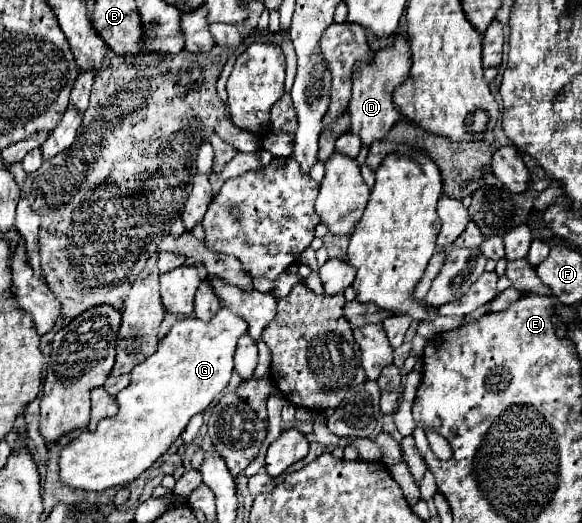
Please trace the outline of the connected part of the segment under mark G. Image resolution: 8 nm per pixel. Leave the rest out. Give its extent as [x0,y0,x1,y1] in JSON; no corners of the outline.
[60,307,246,491]

